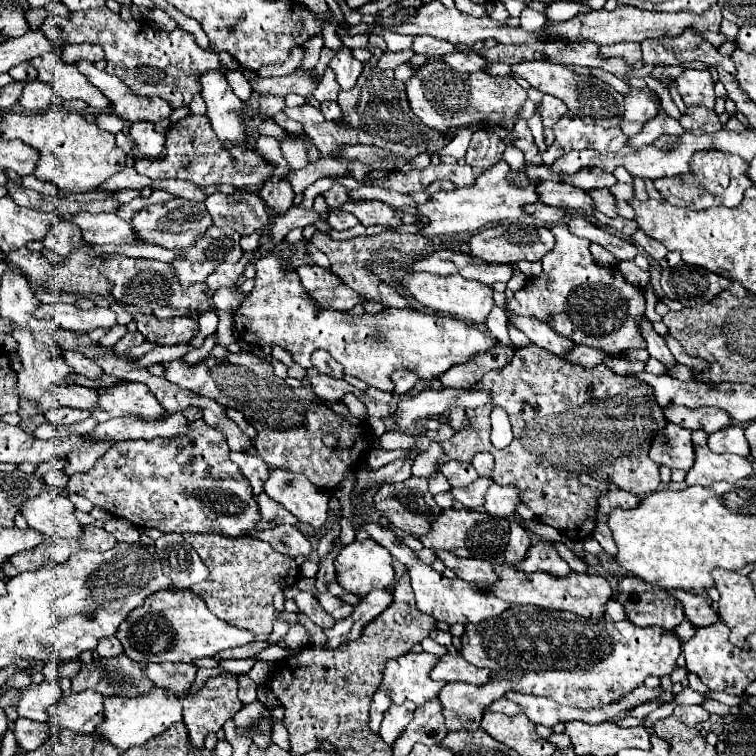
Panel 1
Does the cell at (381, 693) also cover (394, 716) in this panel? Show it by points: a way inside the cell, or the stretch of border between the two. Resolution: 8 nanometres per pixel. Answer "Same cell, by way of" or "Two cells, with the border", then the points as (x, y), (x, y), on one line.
Two cells, with the border (378, 733), (383, 720), (384, 712), (391, 706), (391, 703)

